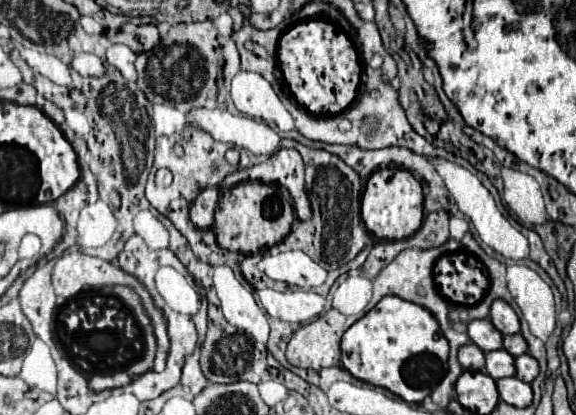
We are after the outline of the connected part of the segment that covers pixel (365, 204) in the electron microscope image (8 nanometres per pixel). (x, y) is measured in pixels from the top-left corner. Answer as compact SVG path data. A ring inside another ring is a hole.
M379 169L365 185L361 197L361 219L369 233L381 241L399 241L411 237L423 221L423 187L405 169Z

